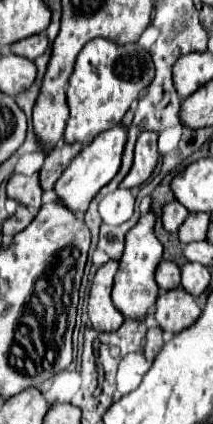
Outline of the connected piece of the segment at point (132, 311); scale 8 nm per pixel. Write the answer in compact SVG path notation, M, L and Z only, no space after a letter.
M147 213L125 237L125 251L121 255L121 263L119 263L115 285L113 285L113 305L125 319L145 321L147 317L153 317L155 313L155 299L159 291L155 283L155 267L161 261L163 245L153 235L153 225L155 225L155 215Z

